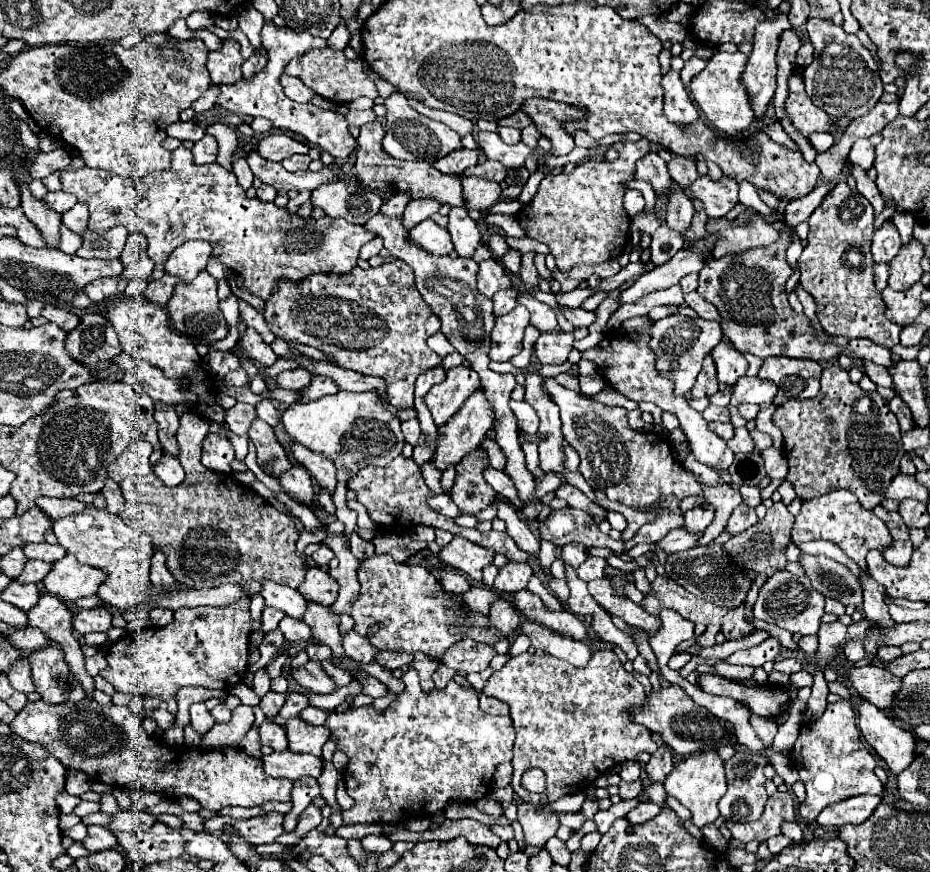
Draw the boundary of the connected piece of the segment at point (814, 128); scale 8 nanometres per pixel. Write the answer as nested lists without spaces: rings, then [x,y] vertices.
[[[795,70],[789,78],[789,98],[787,98],[787,112],[793,120],[793,124],[807,136],[811,132],[829,132],[833,130],[833,122],[829,120],[829,114],[825,114],[821,108],[817,108],[803,88],[801,72]]]

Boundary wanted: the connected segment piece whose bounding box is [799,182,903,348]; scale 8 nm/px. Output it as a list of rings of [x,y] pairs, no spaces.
[[[839,182],[835,190],[829,192],[823,204],[809,218],[807,246],[803,248],[803,254],[799,258],[799,268],[801,268],[799,282],[815,298],[817,318],[827,334],[845,338],[869,338],[881,346],[893,348],[899,344],[899,334],[903,326],[893,324],[885,316],[885,302],[873,284],[873,264],[875,264],[871,256],[871,236],[875,232],[873,220],[875,220],[873,206],[857,190],[851,190],[845,182]]]

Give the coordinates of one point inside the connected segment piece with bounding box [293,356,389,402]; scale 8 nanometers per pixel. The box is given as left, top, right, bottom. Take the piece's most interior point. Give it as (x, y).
(347, 380)

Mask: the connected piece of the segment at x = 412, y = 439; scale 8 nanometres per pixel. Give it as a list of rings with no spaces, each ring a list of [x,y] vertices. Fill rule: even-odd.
[[[413,418],[413,420],[405,420],[405,422],[401,422],[401,430],[403,430],[403,436],[405,436],[405,440],[409,442],[409,444],[417,444],[417,440],[419,440],[419,434],[421,434],[421,428],[419,428],[419,420],[417,418]]]

